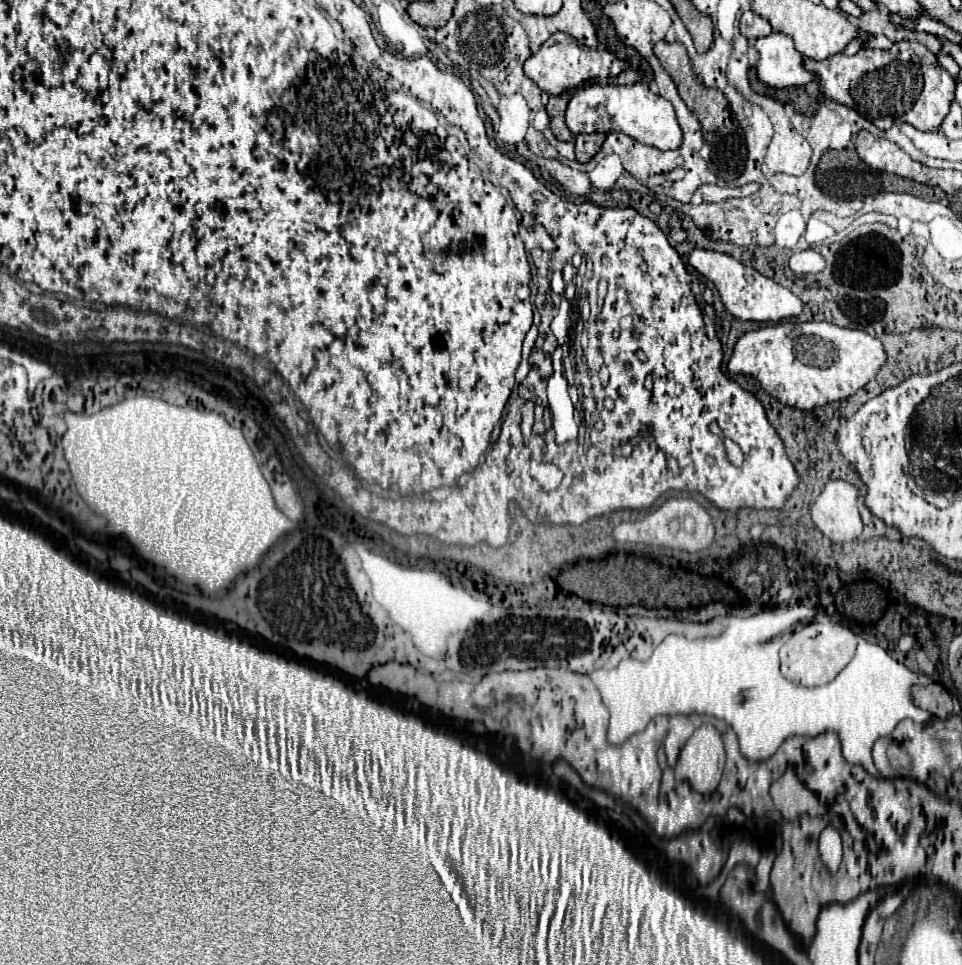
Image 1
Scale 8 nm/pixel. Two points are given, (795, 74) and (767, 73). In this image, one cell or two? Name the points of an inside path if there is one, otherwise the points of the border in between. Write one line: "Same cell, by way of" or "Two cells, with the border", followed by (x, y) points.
Same cell, by way of (781, 75)

